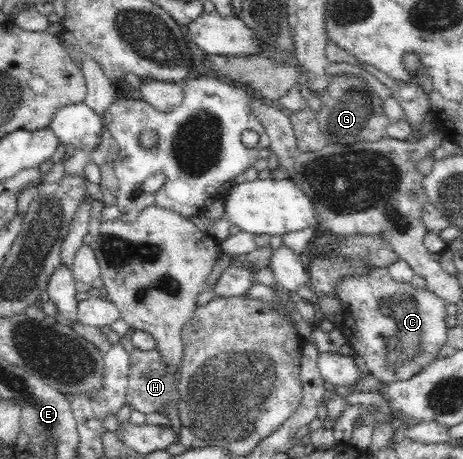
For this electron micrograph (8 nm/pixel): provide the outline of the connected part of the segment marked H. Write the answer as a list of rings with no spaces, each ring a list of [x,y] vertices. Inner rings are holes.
[[[134,349],[129,354],[129,377],[126,389],[125,403],[141,413],[163,413],[169,419],[173,413],[177,417],[177,406],[180,402],[179,376],[181,370],[174,369],[172,365],[166,365],[162,361],[160,353],[156,349],[141,351]]]

